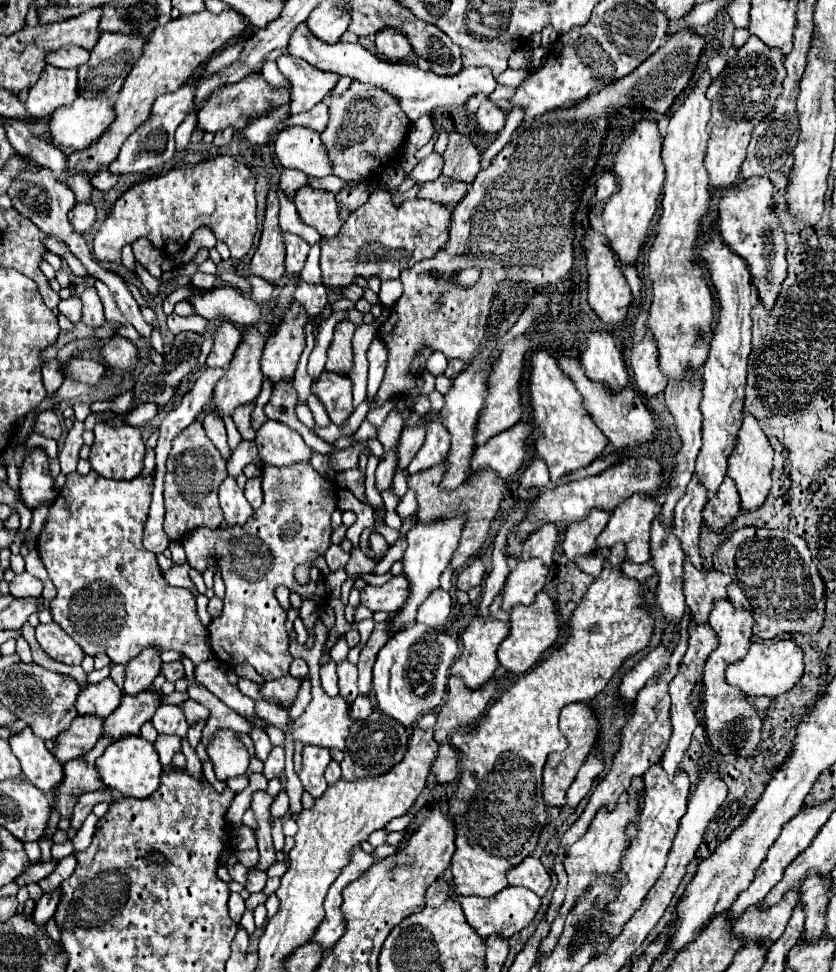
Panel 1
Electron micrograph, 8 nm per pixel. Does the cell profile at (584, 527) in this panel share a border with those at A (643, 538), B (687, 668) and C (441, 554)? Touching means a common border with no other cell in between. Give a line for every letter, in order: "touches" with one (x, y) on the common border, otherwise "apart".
A: touches (601, 531)
B: apart
C: apart

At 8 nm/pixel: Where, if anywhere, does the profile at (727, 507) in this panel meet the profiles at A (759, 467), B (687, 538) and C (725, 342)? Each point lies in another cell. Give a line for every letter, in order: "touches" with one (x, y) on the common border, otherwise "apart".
A: touches (737, 491)
B: touches (702, 511)
C: touches (718, 488)

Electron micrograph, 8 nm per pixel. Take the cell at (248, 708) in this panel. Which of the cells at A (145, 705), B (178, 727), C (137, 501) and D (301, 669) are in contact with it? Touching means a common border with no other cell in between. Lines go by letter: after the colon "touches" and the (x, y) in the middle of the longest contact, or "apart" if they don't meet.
A: apart
B: apart
C: touches (204, 661)
D: apart

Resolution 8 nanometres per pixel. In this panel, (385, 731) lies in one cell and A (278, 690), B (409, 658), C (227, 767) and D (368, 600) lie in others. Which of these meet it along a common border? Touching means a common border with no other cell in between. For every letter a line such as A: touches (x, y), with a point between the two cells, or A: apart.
A: apart
B: touches (392, 717)
C: apart
D: apart

